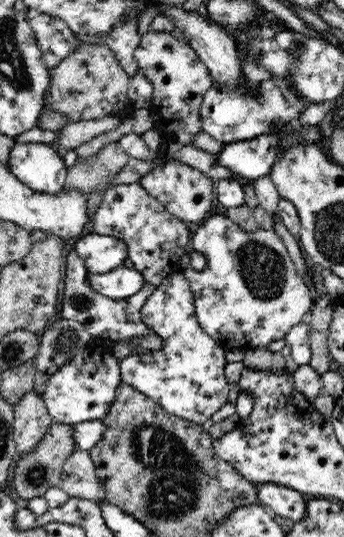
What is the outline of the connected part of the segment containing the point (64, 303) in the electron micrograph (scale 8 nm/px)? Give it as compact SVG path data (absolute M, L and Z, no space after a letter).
M74 248L69 251L66 258L65 293L64 300L61 300L62 317L77 320L85 326L93 339L98 340L129 340L129 338L141 338L141 336L153 334L153 331L143 324L141 310L143 310L143 304L147 302L149 296L155 292L156 286L154 284L145 282L137 294L125 299L112 300L89 287L89 273L84 261Z

